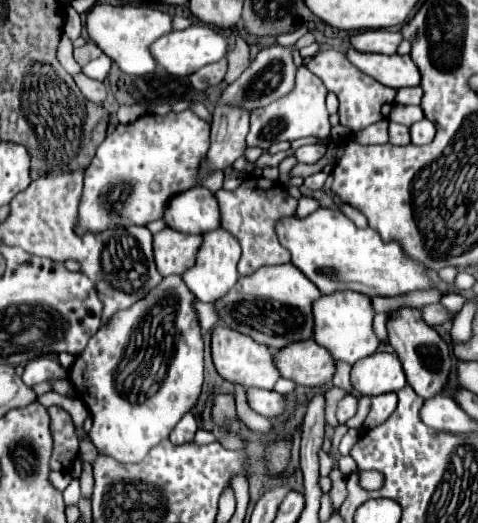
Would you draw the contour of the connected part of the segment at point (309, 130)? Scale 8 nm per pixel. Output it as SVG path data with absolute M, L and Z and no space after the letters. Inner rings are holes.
M305 66L297 70L297 84L293 92L273 104L269 108L259 108L251 114L251 130L247 134L247 146L257 146L261 150L267 150L275 140L287 140L293 142L297 138L319 138L319 140L331 140L331 126L327 120L327 108L325 108L325 96L327 88L325 84L309 72Z

